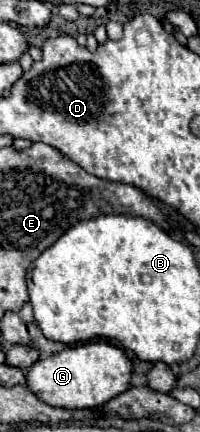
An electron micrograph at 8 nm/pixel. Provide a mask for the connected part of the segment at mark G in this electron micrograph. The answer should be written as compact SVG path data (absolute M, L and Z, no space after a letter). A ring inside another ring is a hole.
M106 340L68 346L62 352L38 360L28 372L28 388L46 404L66 410L92 410L130 388L132 360L128 354Z

